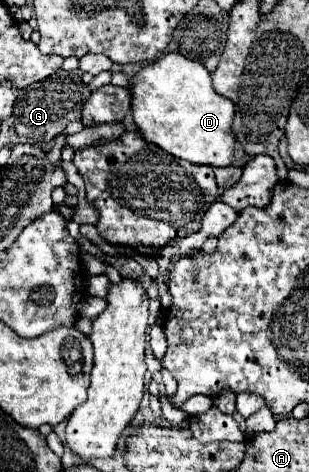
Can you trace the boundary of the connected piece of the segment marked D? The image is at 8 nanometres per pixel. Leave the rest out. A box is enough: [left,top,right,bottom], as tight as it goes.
[131,53,235,167]

